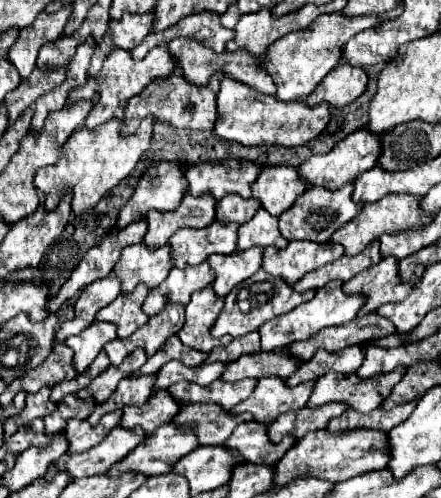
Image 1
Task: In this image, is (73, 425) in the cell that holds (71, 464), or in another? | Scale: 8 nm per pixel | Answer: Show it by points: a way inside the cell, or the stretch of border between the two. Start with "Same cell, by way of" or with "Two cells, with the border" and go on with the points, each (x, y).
Two cells, with the border (67, 454), (82, 454), (84, 451), (90, 450), (98, 445), (98, 443), (101, 443), (104, 437), (117, 426)

